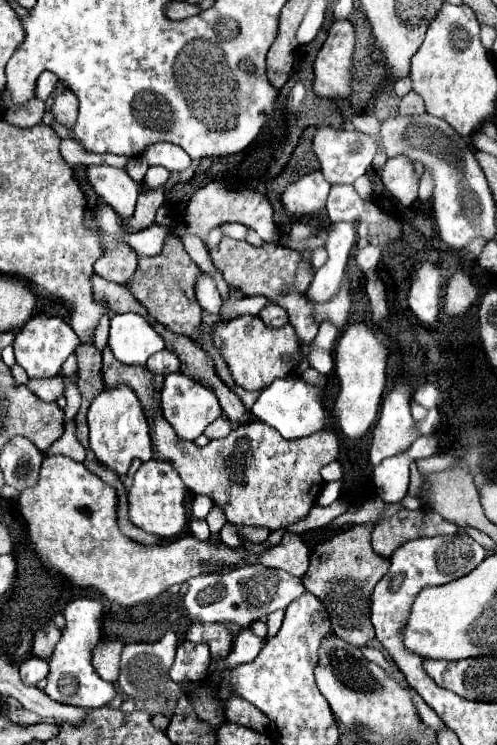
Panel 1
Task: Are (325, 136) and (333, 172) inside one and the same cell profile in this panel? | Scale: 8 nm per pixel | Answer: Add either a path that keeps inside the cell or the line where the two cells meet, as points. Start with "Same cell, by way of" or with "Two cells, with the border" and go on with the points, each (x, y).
Same cell, by way of (330, 174)

